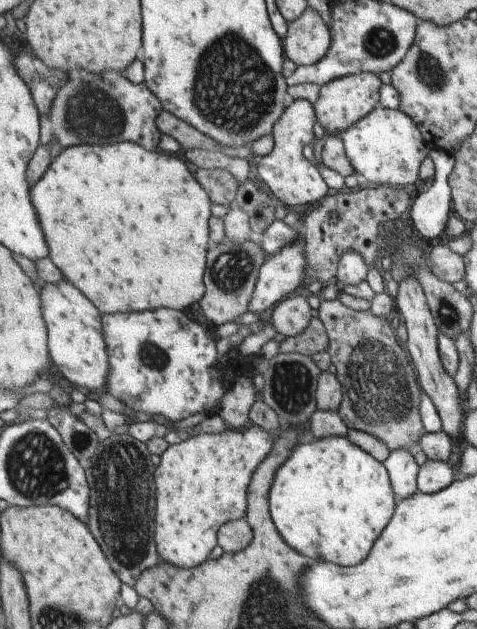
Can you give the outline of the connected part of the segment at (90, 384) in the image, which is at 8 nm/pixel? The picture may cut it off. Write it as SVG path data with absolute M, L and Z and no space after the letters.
M65 279L40 289L45 323L48 324L50 355L62 375L87 390L106 391L109 375L108 343L105 343L103 313L73 282Z

